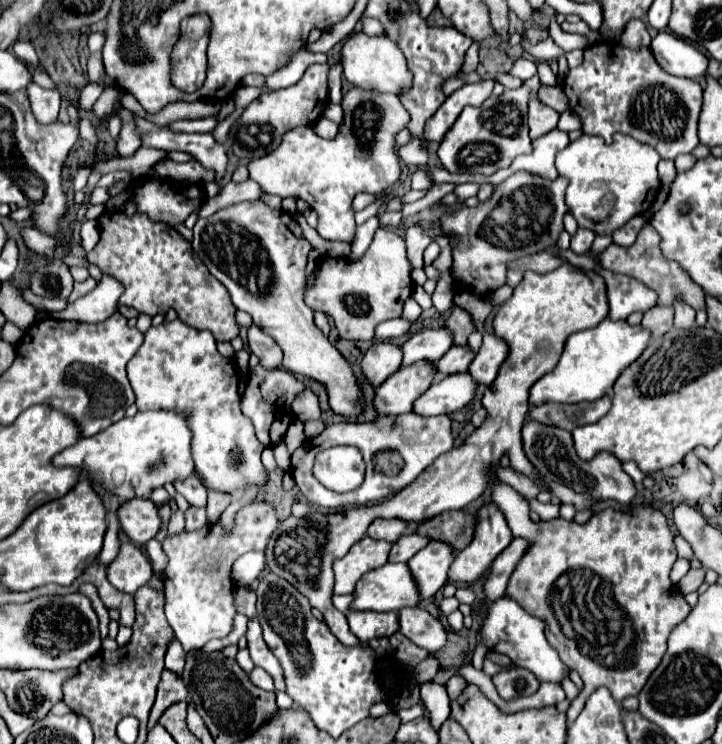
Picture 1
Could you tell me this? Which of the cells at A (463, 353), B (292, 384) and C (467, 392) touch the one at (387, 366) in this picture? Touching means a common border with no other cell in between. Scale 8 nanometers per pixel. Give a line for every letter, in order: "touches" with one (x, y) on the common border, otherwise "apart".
A: apart
B: apart
C: apart

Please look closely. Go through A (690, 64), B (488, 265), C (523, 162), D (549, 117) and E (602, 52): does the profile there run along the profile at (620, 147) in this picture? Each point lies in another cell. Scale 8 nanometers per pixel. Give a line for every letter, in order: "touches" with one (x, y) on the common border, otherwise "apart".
A: apart
B: touches (565, 190)
C: touches (555, 158)
D: apart
E: touches (627, 135)

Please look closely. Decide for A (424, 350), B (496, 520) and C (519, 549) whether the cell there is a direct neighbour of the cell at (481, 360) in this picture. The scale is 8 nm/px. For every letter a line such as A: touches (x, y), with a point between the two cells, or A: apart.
A: apart
B: apart
C: apart

